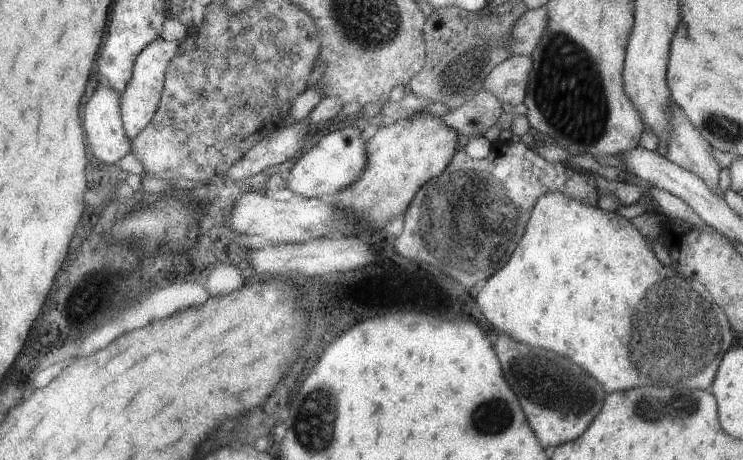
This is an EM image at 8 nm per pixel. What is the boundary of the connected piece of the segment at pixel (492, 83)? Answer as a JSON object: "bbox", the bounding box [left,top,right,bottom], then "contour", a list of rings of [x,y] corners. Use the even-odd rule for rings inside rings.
{"bbox":[483,55,531,109],"contour":[[[510,55],[490,71],[490,74],[484,79],[483,88],[490,91],[498,100],[501,100],[507,109],[513,109],[517,104],[524,103],[531,68],[531,55]]]}

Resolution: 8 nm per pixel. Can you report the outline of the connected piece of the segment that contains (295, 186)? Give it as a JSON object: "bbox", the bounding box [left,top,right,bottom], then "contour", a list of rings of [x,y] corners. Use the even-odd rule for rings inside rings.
{"bbox":[283,120,368,198],"contour":[[[358,120],[352,128],[329,133],[308,152],[298,155],[295,164],[283,175],[286,188],[309,198],[329,198],[356,181],[368,163],[366,143],[360,138],[363,125]]]}

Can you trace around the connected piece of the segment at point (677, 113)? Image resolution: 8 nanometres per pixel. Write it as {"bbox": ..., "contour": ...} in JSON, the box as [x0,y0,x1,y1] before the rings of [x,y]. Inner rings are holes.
{"bbox":[667,100,725,198],"contour":[[[671,100],[671,135],[668,143],[667,156],[674,164],[696,173],[709,189],[720,198],[725,198],[725,193],[720,189],[720,164],[711,155],[712,146],[703,138],[699,130],[687,119],[685,112]]]}

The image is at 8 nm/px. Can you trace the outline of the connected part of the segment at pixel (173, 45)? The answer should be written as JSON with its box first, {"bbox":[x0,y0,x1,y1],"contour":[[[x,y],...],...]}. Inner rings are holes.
{"bbox":[121,38,181,140],"contour":[[[160,38],[151,42],[138,54],[133,66],[133,75],[121,96],[121,115],[126,134],[130,140],[138,136],[150,124],[158,110],[164,90],[165,76],[172,59],[181,51],[180,42]]]}

